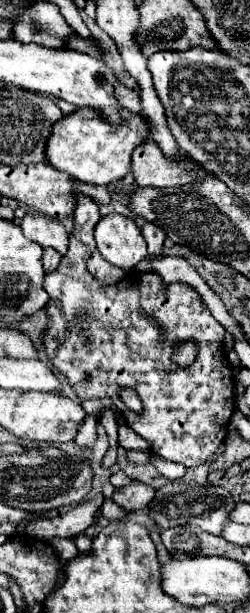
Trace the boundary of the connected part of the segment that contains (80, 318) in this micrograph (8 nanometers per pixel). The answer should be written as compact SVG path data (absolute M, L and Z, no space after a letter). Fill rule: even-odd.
M78 197L78 207L74 211L74 231L70 233L68 253L62 257L56 271L48 273L44 279L44 291L50 295L46 315L48 327L44 331L42 343L52 361L52 365L68 379L70 387L76 391L80 399L110 399L118 411L124 415L128 427L132 427L138 435L148 439L158 455L168 461L182 463L184 467L198 467L206 463L222 445L224 435L218 435L222 427L230 421L234 413L234 373L232 365L224 353L224 327L212 317L208 307L202 303L202 297L184 283L162 285L158 273L128 273L120 283L106 285L100 283L86 267L86 257L96 249L94 243L94 227L100 221L98 203L88 197ZM142 311L148 311L154 319L162 323L164 333L160 335L154 323L148 323L140 317ZM178 339L194 339L198 343L198 357L194 365L182 369L172 363L170 353ZM128 385L138 391L144 413L132 413L118 397L118 387Z

